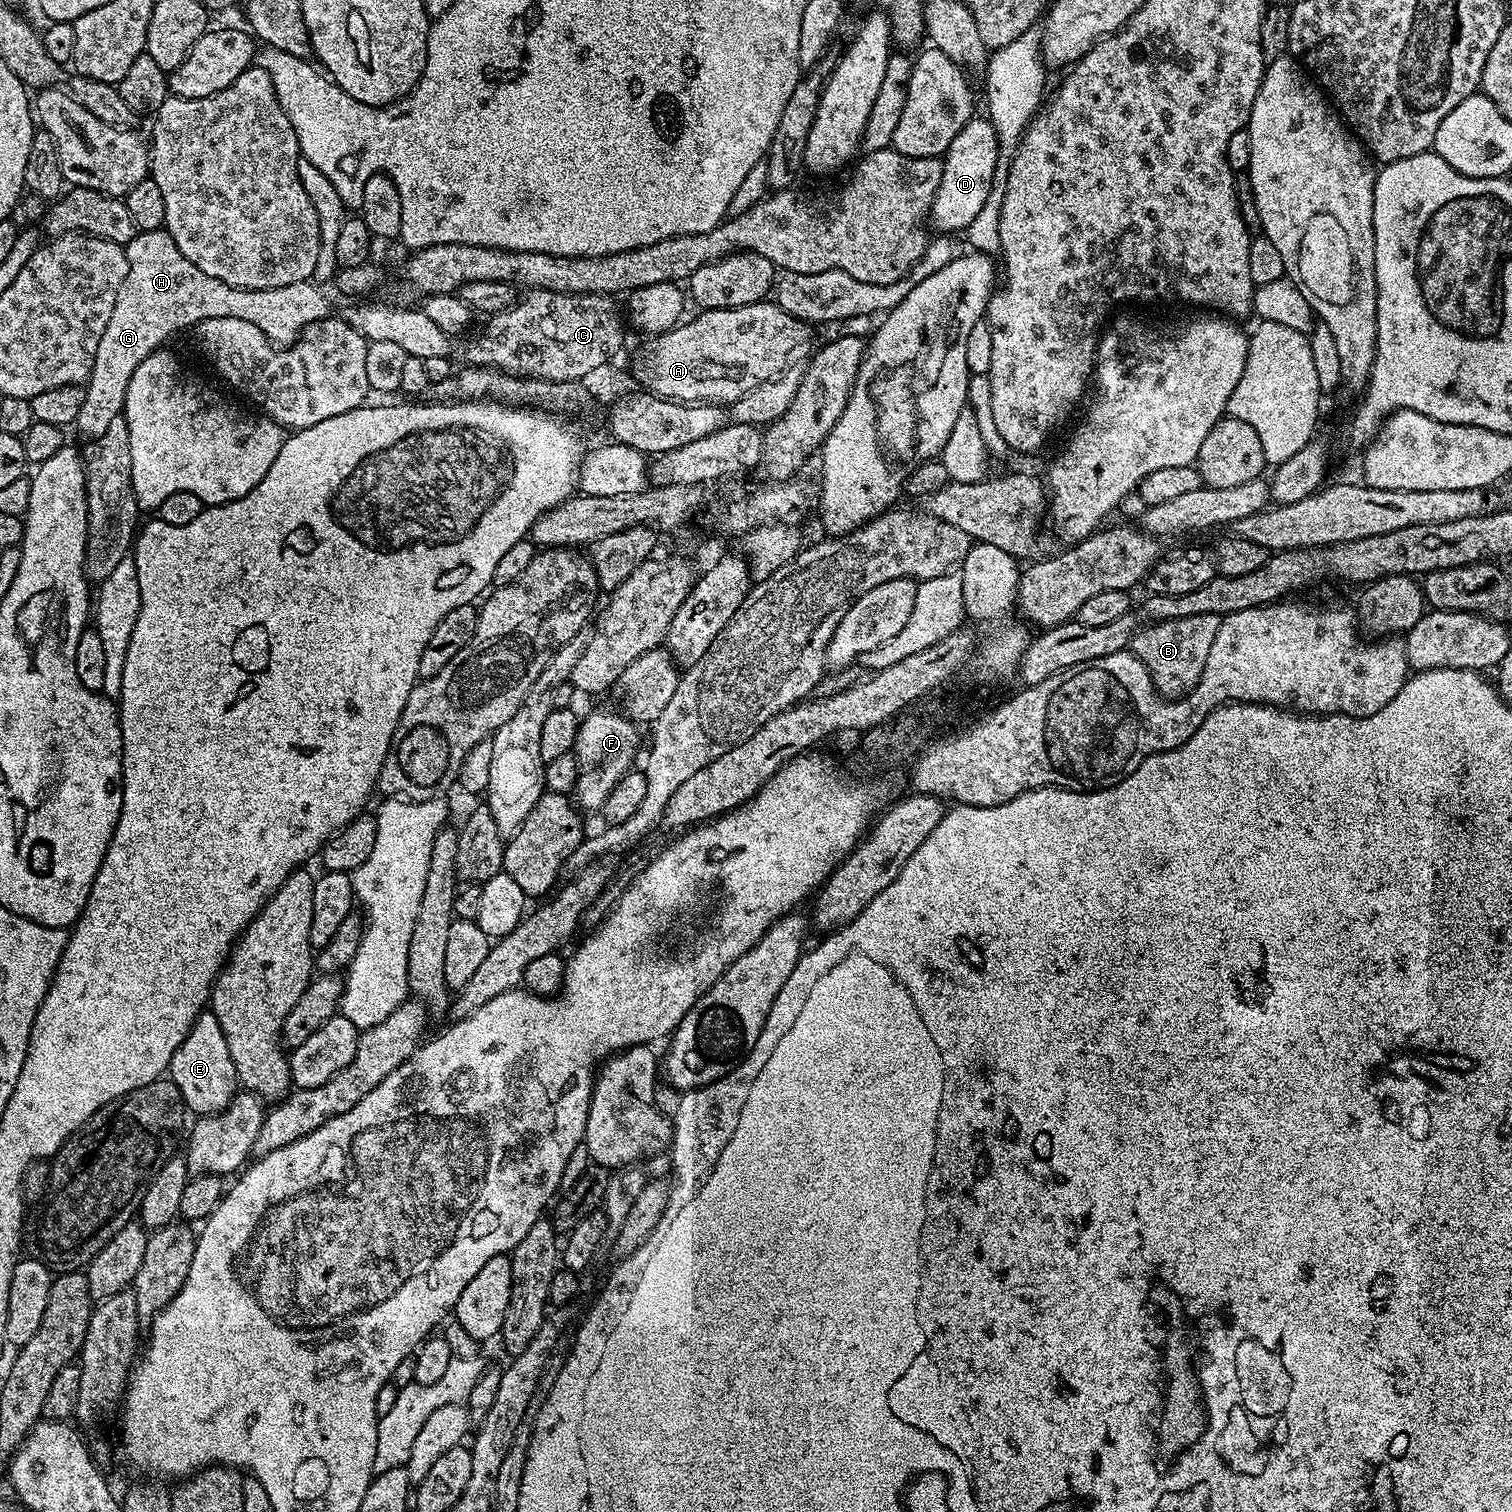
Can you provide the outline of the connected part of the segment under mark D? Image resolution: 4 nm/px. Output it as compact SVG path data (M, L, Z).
M973 118L958 130L958 138L950 142L942 157L944 169L942 182L938 184L938 194L934 196L930 213L930 224L940 234L960 234L984 212L988 199L992 196L992 182L998 178L998 138L994 126L987 118Z

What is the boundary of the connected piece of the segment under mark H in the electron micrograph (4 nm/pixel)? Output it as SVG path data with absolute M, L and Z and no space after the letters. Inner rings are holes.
M164 228L153 232L137 231L136 237L124 248L128 259L126 278L118 290L118 298L114 298L114 308L144 308L144 316L140 320L160 320L160 328L164 328L164 336L171 341L183 328L195 329L206 318L242 318L242 322L250 322L266 334L266 338L277 346L296 343L306 326L326 319L330 314L328 300L324 297L325 290L319 283L312 280L294 282L290 286L278 286L274 290L242 290L234 286L226 286L226 282L218 282L218 278L210 278L210 274L202 274L178 246L174 246L174 238Z

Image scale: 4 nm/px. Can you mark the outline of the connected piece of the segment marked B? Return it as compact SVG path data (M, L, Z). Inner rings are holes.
M1190 614L1190 618L1149 624L1132 637L1130 650L1146 666L1146 670L1150 670L1150 678L1160 696L1166 700L1181 700L1191 694L1194 686L1198 686L1202 666L1206 666L1210 645L1214 642L1214 634L1218 634L1221 619L1218 614Z

